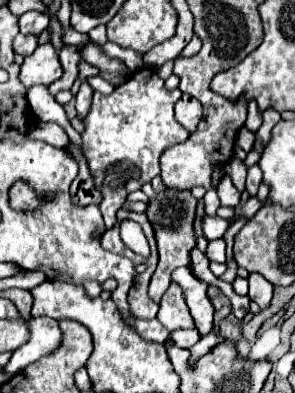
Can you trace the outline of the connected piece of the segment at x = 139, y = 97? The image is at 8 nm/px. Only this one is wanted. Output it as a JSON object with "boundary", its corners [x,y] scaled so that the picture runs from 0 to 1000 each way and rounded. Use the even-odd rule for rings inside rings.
{"boundary":[[[508,170],[454,181],[441,201],[386,221],[373,242],[319,232],[278,359],[319,466],[353,496],[339,517],[353,588],[393,573],[393,542],[420,527],[427,496],[475,481],[542,440],[542,389],[563,374],[637,354],[644,338],[590,303],[590,262],[610,252],[610,242],[617,237],[603,226],[569,232],[556,206]]]}

